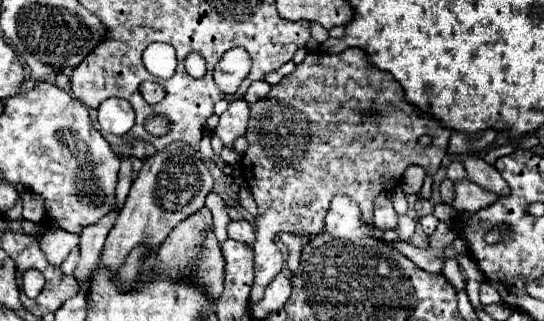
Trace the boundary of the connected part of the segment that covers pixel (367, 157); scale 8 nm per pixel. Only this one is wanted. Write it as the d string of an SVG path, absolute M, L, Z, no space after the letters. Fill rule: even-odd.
M351 47L351 49L347 49L347 51L339 53L339 55L329 55L329 53L325 53L325 51L307 53L307 59L305 59L301 65L297 65L297 69L295 69L291 75L283 77L281 83L277 83L277 85L273 87L273 91L271 91L269 97L259 99L257 103L251 105L251 121L249 121L249 127L247 127L249 151L243 155L243 163L245 163L245 169L247 169L247 171L243 171L243 175L245 175L245 179L247 179L249 191L251 191L253 197L255 197L255 203L257 203L257 207L259 207L259 215L257 215L255 221L253 221L255 231L257 231L257 239L255 239L255 243L253 243L253 249L255 249L255 265L253 265L253 269L255 269L255 281L253 281L253 285L251 285L251 303L259 303L259 299L263 299L263 293L265 293L267 283L271 283L271 279L275 279L275 275L281 273L283 257L281 257L281 251L279 251L279 249L275 247L275 243L273 243L273 237L275 237L275 235L279 235L279 233L283 233L283 231L289 231L289 233L303 233L303 235L307 235L307 237L319 233L319 231L323 229L323 219L325 219L325 215L327 215L329 203L331 203L331 199L333 199L335 195L347 195L347 197L351 197L351 199L361 207L363 219L365 219L365 221L371 221L371 219L373 219L373 199L375 199L375 195L379 195L381 191L391 191L393 187L397 187L397 185L401 183L401 177L403 177L407 165L411 165L411 163L425 167L427 173L433 175L433 173L437 171L441 159L443 159L445 153L447 153L449 137L451 137L451 129L443 127L433 115L429 115L429 113L421 111L419 107L411 105L411 103L405 99L405 91L403 91L401 83L395 81L395 77L393 77L389 71L379 71L379 69L369 61L369 55L367 55L363 49ZM425 133L431 135L431 139L433 139L433 143L431 143L427 149L421 147L421 145L417 143L419 137L425 135Z

